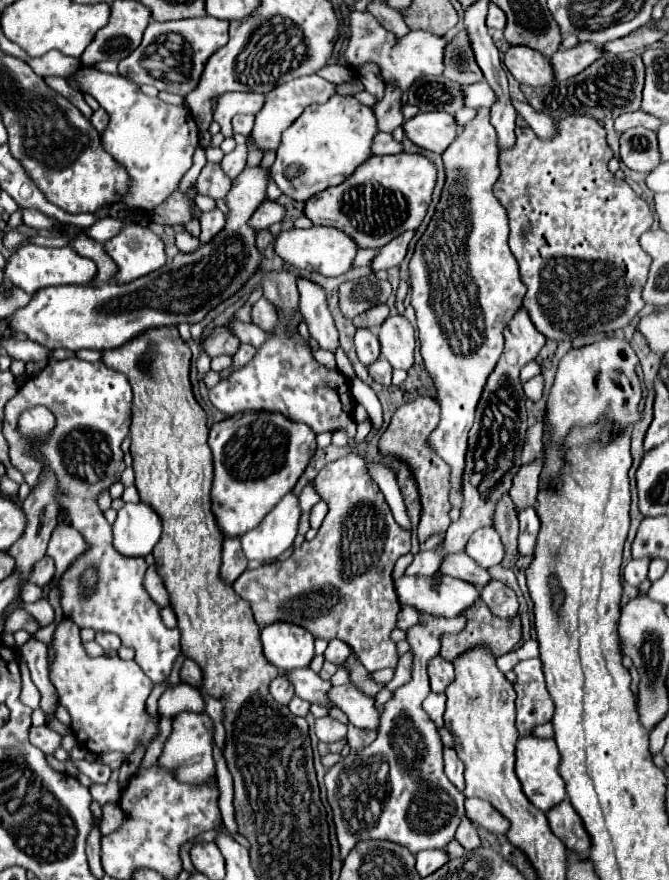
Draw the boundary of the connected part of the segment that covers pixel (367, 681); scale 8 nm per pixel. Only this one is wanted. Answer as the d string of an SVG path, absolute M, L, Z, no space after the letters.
M354 655L348 657L348 661L344 663L344 667L350 671L350 677L352 677L352 683L362 689L366 695L376 695L384 685L378 685L370 679L370 673L358 663L358 659Z

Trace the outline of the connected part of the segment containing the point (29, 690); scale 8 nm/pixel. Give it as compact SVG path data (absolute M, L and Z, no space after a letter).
M20 662L19 667L22 679L22 695L20 695L20 699L30 709L40 709L40 695L38 695L38 689L34 687L34 683L32 683L30 671L24 662Z

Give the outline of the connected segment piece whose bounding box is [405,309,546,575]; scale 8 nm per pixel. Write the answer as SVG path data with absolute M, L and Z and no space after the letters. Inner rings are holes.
M518 309L514 313L514 319L510 319L510 325L506 325L504 331L504 353L500 361L496 363L482 399L476 409L476 421L470 429L468 437L468 453L466 453L466 469L464 469L464 505L460 519L454 521L442 541L442 551L420 551L414 555L412 565L406 569L406 575L434 575L442 565L442 555L464 551L470 535L478 527L492 525L492 513L498 497L506 493L512 485L514 475L518 473L518 467L522 465L520 455L524 447L524 437L528 429L528 417L526 417L526 395L520 385L520 369L530 363L538 351L542 349L546 337L534 327L530 321L530 315L526 309ZM510 463L510 467L506 465Z

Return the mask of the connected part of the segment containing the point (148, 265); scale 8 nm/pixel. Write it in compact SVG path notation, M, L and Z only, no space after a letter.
M128 225L118 237L106 241L104 249L118 265L118 273L112 277L118 285L148 275L166 263L164 243L140 225Z

